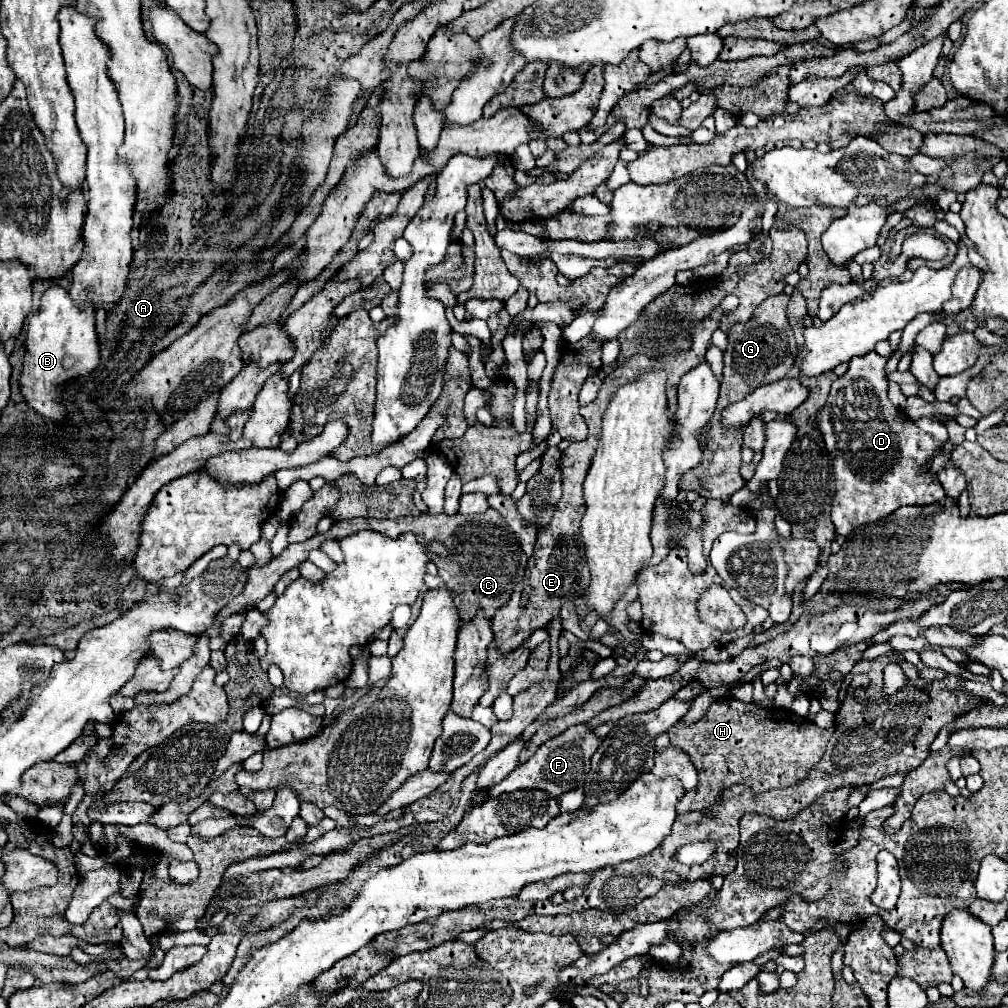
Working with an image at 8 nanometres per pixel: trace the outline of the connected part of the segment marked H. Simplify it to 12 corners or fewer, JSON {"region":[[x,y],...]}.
{"region":[[737,698],[667,732],[699,772],[677,814],[723,790],[797,784],[831,728]]}

